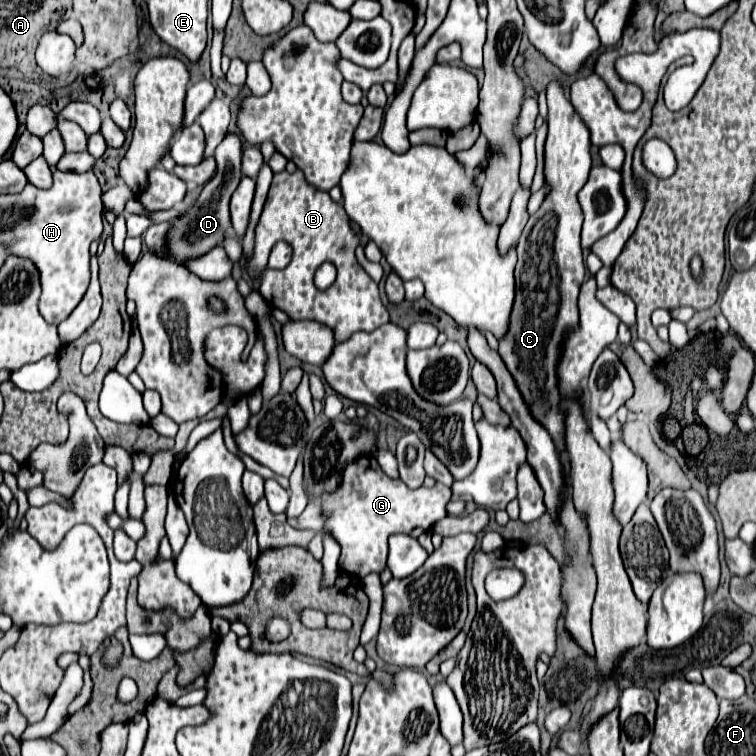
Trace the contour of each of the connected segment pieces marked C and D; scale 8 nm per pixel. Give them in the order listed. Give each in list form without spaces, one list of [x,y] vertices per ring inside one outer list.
[[[551,80],[547,86],[547,142],[545,142],[545,180],[551,186],[549,196],[541,208],[529,218],[519,244],[519,262],[515,268],[517,296],[513,304],[511,324],[507,336],[499,342],[499,354],[513,374],[525,402],[531,408],[535,420],[539,420],[553,436],[565,472],[569,460],[563,450],[563,414],[559,412],[559,390],[555,378],[555,366],[559,358],[559,346],[569,328],[577,326],[577,294],[585,280],[585,262],[579,244],[583,210],[577,202],[579,190],[585,186],[591,170],[591,138],[589,128],[581,122],[577,110],[565,96],[559,80]]]
[[[227,134],[225,140],[217,146],[213,154],[217,170],[213,178],[203,186],[193,208],[169,222],[169,238],[165,238],[163,260],[171,260],[179,266],[185,266],[185,258],[197,258],[197,254],[205,254],[205,250],[213,250],[213,246],[223,246],[223,240],[233,230],[229,222],[229,198],[233,196],[233,190],[237,190],[239,180],[243,176],[241,150],[243,150],[243,138],[239,134]]]

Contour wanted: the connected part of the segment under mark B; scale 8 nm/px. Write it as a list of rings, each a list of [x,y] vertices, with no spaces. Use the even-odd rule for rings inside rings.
[[[277,172],[273,174],[273,182],[265,200],[263,214],[255,228],[255,254],[249,262],[249,268],[261,272],[261,296],[273,308],[279,308],[291,316],[291,320],[315,320],[327,324],[335,332],[337,342],[345,342],[351,334],[363,330],[373,332],[385,322],[389,322],[387,308],[379,298],[377,282],[369,278],[363,266],[357,262],[355,248],[361,238],[349,228],[349,218],[343,206],[335,204],[331,196],[323,190],[313,188],[305,182],[303,172],[295,174]],[[279,242],[287,242],[293,248],[293,258],[287,268],[273,270],[267,268],[267,260],[271,248]],[[331,262],[337,268],[337,278],[333,288],[317,290],[313,284],[315,270],[323,264]]]

